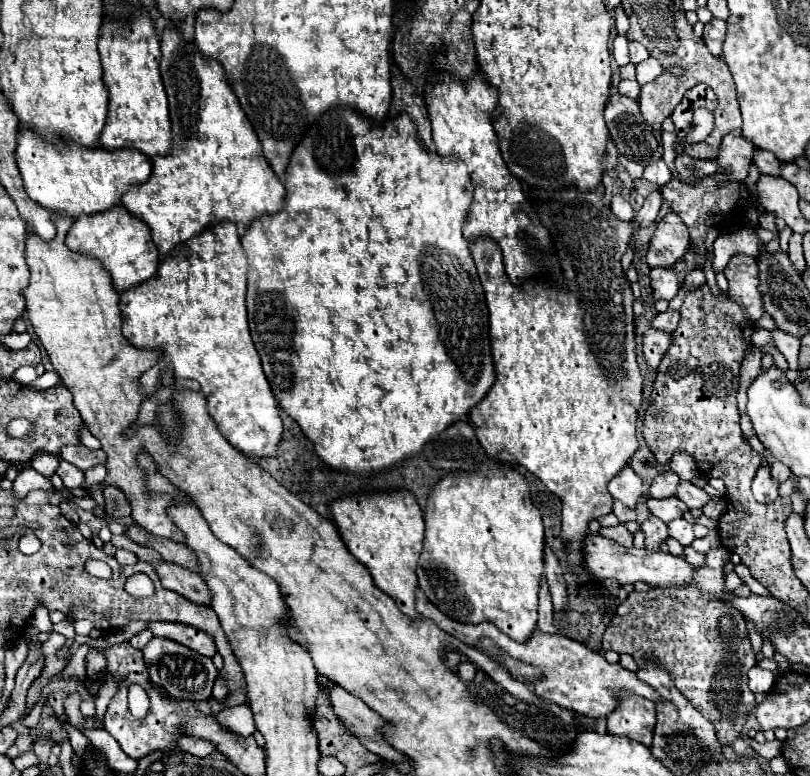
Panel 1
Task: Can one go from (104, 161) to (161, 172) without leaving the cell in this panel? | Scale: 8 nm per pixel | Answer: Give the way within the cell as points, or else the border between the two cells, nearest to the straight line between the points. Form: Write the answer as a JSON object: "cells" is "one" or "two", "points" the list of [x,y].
{"cells":"two","points":[[121,205],[122,196],[125,194],[127,187],[145,184],[150,179],[150,174],[152,173],[151,159]]}

